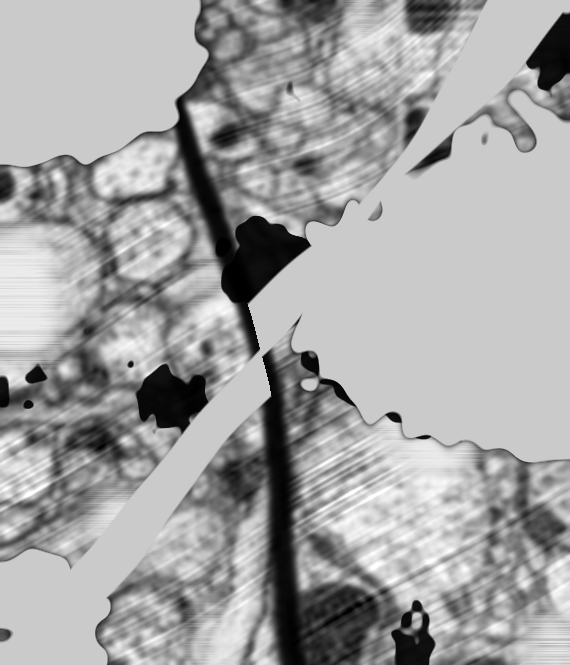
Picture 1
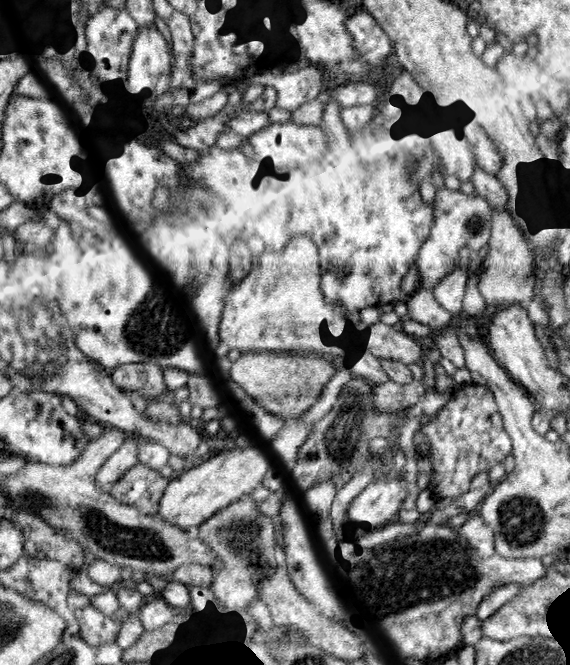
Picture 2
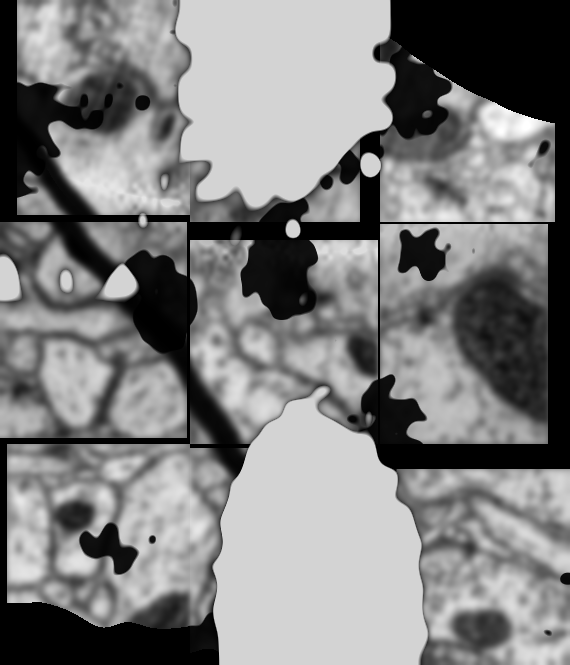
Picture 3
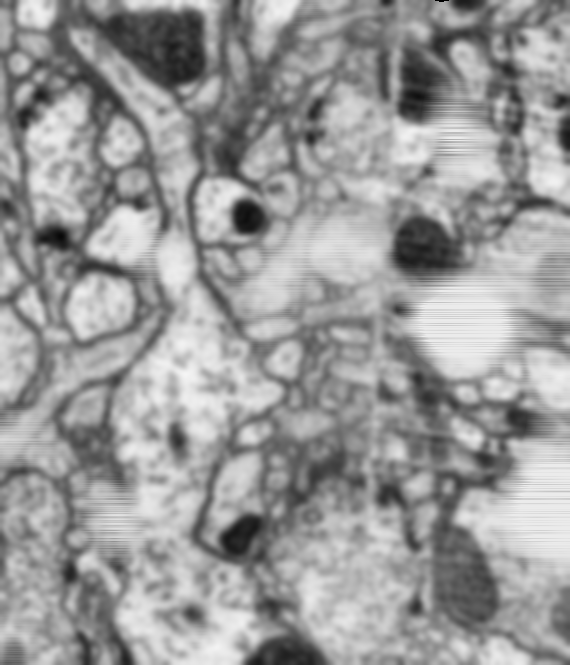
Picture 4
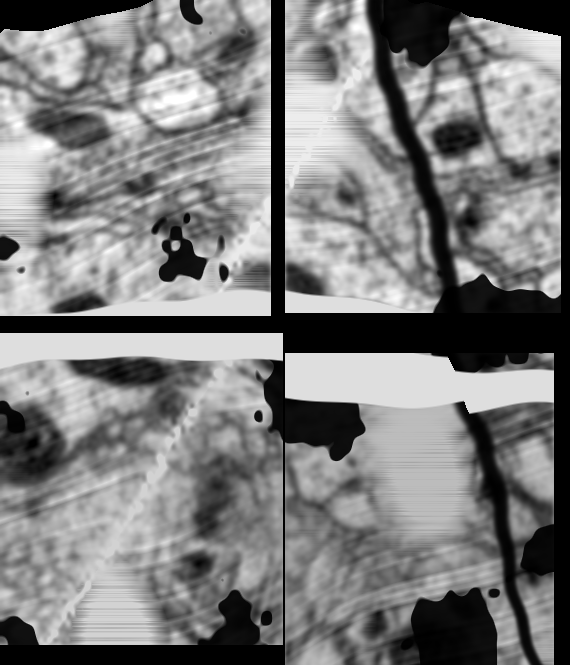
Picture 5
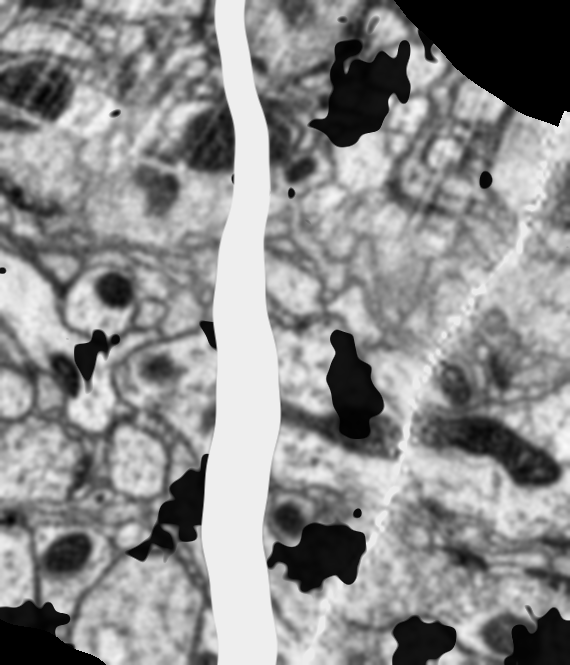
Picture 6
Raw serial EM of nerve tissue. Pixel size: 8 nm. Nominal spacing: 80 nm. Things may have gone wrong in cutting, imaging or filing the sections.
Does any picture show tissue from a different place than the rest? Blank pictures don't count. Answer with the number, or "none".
2

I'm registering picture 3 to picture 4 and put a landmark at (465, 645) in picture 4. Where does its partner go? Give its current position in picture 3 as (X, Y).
(484, 148)

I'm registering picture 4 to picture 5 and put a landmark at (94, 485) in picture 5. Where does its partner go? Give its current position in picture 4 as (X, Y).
(314, 603)

